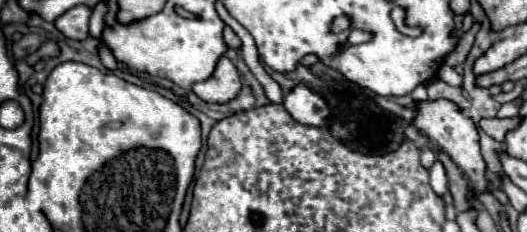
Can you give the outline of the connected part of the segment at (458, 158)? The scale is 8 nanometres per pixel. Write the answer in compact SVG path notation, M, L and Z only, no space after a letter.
M446 99L424 101L424 103L418 105L416 113L418 113L418 117L414 121L414 127L418 127L424 135L428 135L434 143L438 143L450 155L450 159L460 167L460 171L468 179L474 195L480 195L480 193L488 191L486 163L484 163L482 155L480 155L476 125L468 117L464 117L464 113L452 101L446 101Z

